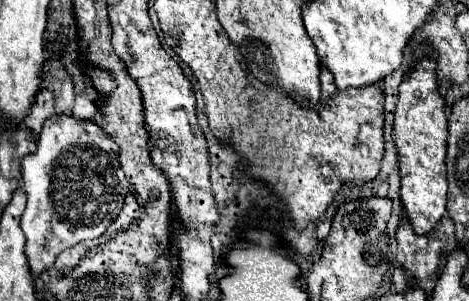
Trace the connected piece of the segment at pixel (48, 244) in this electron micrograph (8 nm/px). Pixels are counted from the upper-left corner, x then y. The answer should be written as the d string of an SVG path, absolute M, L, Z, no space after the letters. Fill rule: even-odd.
M53 116L45 122L43 126L43 132L39 134L39 142L37 142L37 152L35 154L29 154L23 158L23 190L25 190L25 196L27 196L27 208L21 216L21 230L27 238L27 244L25 244L25 256L27 256L27 262L29 262L29 270L33 272L33 276L39 276L41 272L45 272L47 268L51 268L51 264L55 262L55 258L65 250L65 248L71 248L83 240L91 240L91 238L99 238L107 226L117 218L119 210L123 208L123 202L125 202L125 194L127 194L127 178L119 166L119 146L107 138L107 132L103 128L99 128L97 124L93 122L85 122L85 120L77 120L73 116Z

